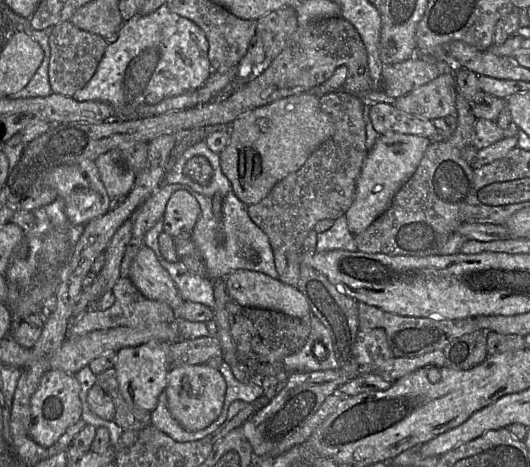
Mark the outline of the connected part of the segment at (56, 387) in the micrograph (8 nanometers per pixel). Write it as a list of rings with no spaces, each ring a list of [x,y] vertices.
[[[48,370],[30,399],[31,424],[29,436],[42,447],[54,445],[68,427],[82,418],[81,386],[75,374],[61,370]]]

